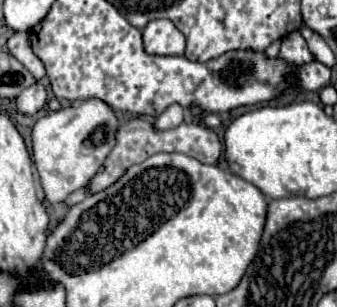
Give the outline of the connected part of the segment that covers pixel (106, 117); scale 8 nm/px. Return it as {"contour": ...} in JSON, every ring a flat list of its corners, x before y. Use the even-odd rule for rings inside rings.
{"contour":[[86,99,82,103,62,107,36,121,32,131,34,163,44,195,50,203,60,203,72,191,88,185,116,145,118,127,118,113,100,99]]}

